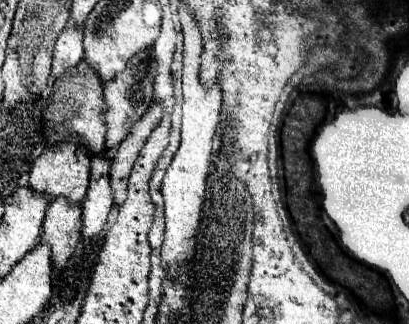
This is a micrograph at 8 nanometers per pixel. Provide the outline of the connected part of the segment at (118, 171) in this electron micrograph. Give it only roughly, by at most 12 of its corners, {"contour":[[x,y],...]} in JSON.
{"contour":[[153,103],[111,159],[109,181],[117,209],[125,199],[129,171],[161,119]]}

